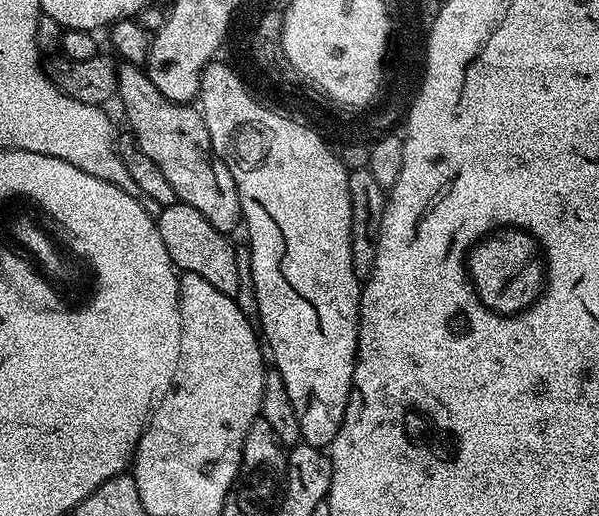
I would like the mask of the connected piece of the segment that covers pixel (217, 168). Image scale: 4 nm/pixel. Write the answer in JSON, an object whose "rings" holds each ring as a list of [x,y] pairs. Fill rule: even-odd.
{"rings":[[[128,63],[118,64],[115,97],[121,100],[121,109],[129,120],[128,132],[143,155],[167,175],[178,202],[195,207],[220,233],[232,234],[232,229],[243,221],[235,179],[231,179],[231,171],[227,171],[223,159],[213,149],[200,108],[167,99],[151,83],[142,66]]]}

